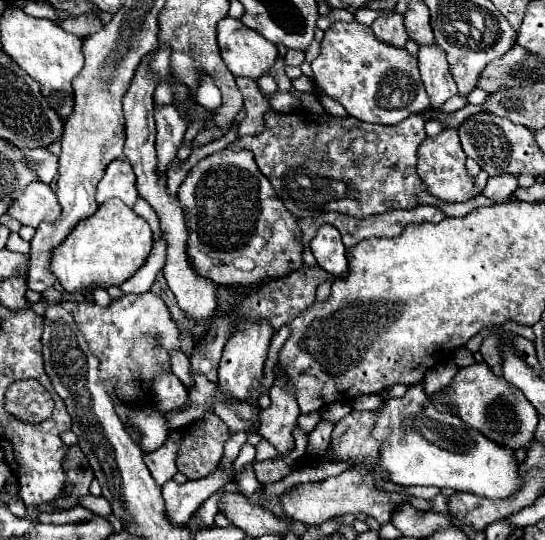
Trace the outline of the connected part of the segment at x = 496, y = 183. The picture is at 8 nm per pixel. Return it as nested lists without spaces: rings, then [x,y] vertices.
[[[495,175],[495,177],[489,177],[485,189],[483,189],[483,195],[487,195],[489,199],[495,199],[497,203],[505,201],[509,195],[515,193],[517,189],[517,177],[515,175]]]

